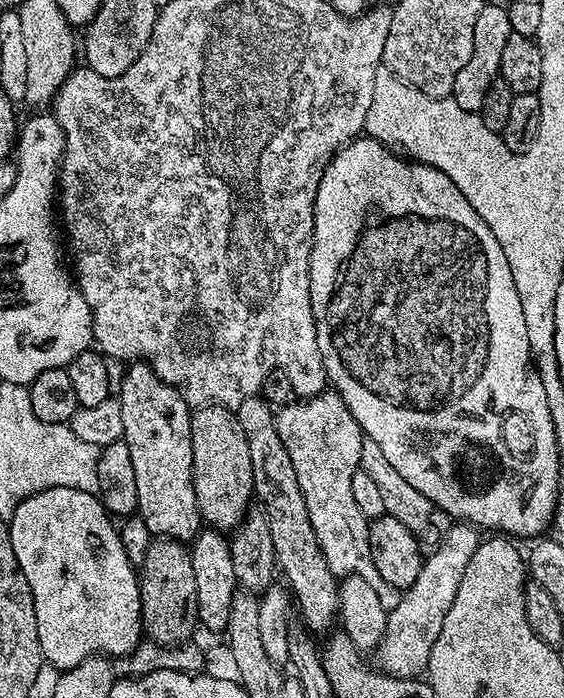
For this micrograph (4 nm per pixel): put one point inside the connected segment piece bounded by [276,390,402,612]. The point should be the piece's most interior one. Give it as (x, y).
(326, 443)

